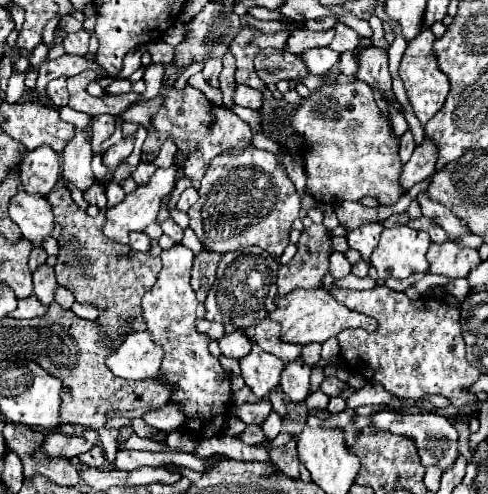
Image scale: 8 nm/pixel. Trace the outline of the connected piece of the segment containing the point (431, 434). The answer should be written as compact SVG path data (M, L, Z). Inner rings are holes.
M399 411L399 417L385 417L387 413L375 413L371 419L375 423L375 427L379 429L385 429L385 431L391 431L395 435L403 435L403 437L409 437L415 441L415 447L419 451L419 459L423 463L423 467L429 467L429 465L437 465L441 471L447 471L459 457L459 449L457 449L457 431L455 427L441 415L435 415L435 413L419 413L419 415L411 415L411 413L401 413Z

